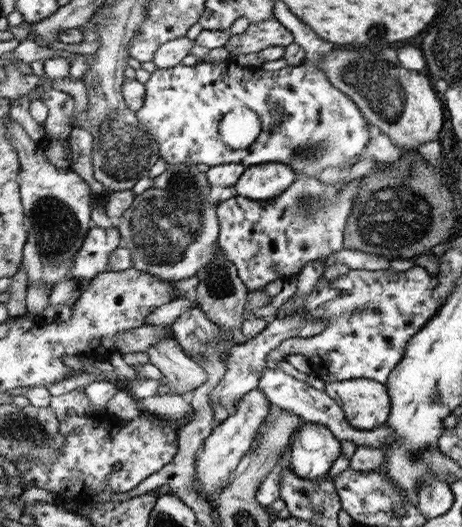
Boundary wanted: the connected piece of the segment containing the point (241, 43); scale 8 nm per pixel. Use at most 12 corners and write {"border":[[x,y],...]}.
{"border":[[281,22],[250,23],[223,47],[235,57],[294,42]]}

